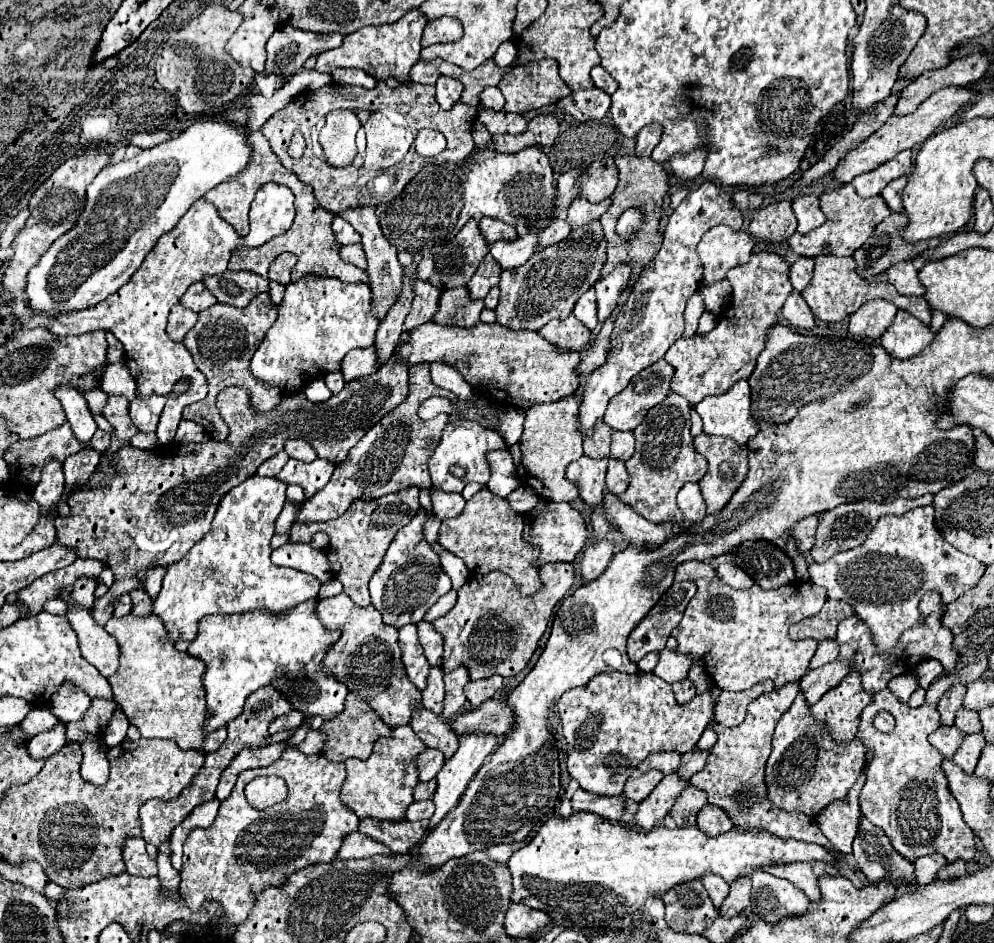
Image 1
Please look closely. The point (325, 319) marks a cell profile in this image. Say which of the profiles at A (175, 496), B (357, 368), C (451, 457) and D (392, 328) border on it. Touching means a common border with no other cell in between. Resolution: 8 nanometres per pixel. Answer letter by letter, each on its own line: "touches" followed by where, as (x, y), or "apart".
A: touches (292, 393)
B: touches (350, 350)
C: apart
D: touches (375, 332)

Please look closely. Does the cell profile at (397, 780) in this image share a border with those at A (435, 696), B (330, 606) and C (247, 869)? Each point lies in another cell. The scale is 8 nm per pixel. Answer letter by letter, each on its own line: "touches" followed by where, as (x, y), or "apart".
A: apart
B: touches (400, 726)
C: touches (339, 795)

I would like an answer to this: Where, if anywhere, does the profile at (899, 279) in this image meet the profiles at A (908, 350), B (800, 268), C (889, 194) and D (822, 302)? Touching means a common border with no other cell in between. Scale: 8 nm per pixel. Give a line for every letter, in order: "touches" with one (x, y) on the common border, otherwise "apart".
A: apart
B: apart
C: apart
D: touches (899, 292)

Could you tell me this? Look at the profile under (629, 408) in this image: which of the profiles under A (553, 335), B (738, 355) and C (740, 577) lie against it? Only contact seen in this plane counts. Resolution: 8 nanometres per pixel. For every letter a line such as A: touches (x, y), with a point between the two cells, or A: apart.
A: apart
B: touches (671, 375)
C: apart

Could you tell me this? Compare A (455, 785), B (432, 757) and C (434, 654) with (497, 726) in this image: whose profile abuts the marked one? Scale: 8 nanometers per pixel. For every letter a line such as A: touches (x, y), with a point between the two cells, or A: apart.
A: touches (479, 732)
B: apart
C: apart

